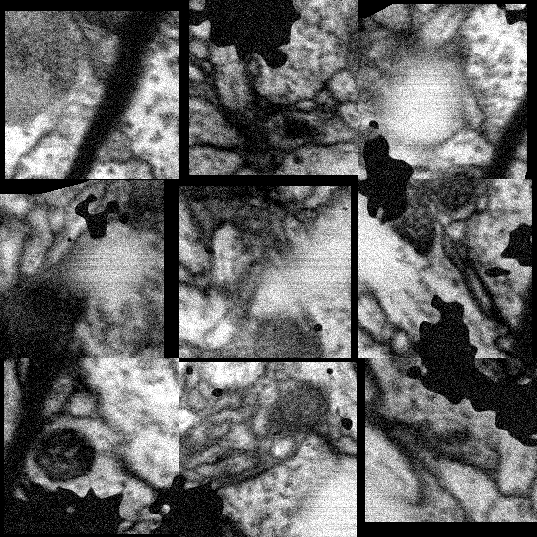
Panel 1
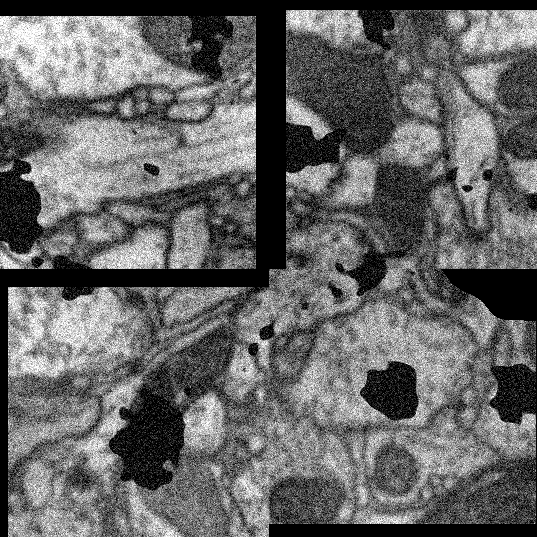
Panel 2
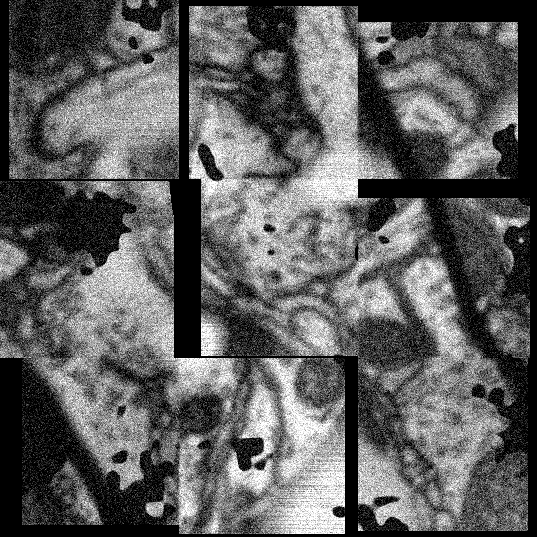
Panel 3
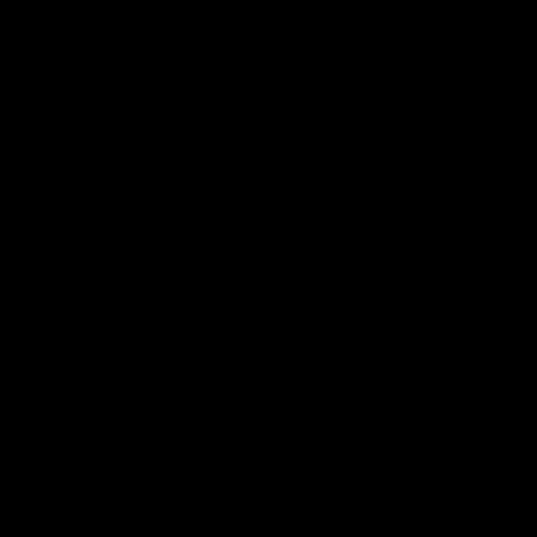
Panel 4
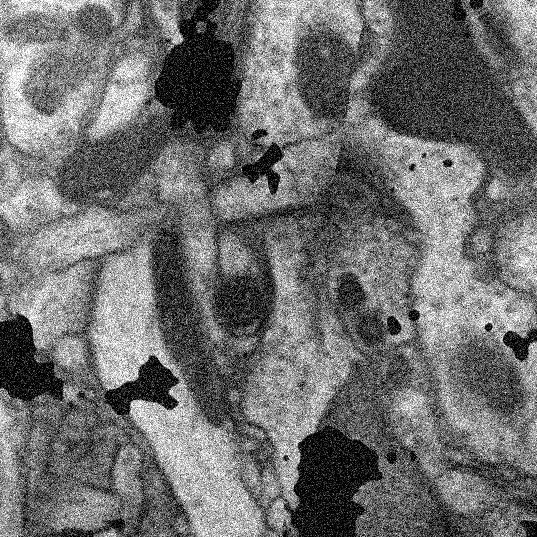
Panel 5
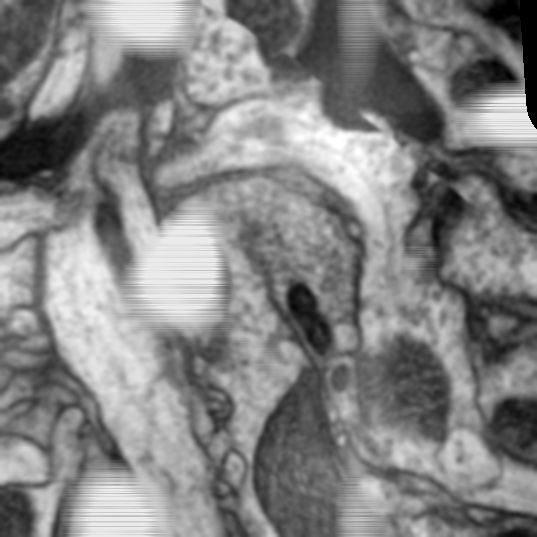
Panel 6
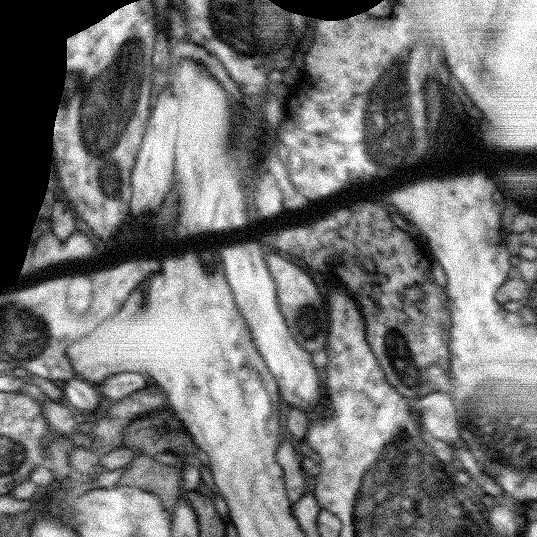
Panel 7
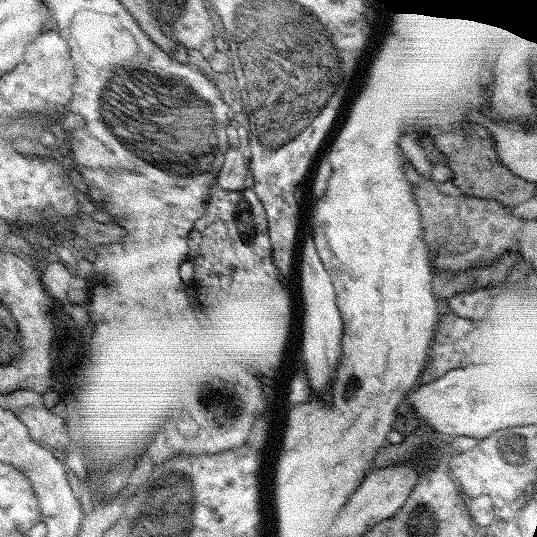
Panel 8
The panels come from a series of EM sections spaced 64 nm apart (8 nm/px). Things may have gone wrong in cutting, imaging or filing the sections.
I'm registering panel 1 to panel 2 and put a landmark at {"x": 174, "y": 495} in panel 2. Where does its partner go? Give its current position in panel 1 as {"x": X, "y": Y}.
{"x": 23, "y": 47}

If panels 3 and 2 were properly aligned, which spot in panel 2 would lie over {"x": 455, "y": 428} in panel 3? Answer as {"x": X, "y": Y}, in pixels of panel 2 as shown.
{"x": 90, "y": 50}

